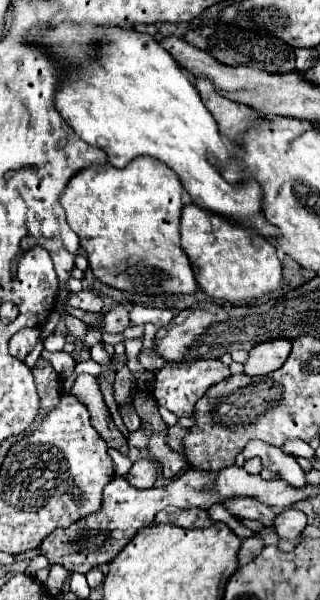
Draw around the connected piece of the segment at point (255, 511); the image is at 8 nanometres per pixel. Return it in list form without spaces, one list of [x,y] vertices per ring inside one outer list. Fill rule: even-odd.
[[[246,495],[240,497],[232,497],[232,499],[224,499],[222,501],[224,509],[228,509],[232,515],[242,517],[242,519],[258,519],[262,525],[272,527],[272,521],[276,517],[276,513],[272,511],[272,507],[266,507],[262,501],[258,499],[250,499]]]

